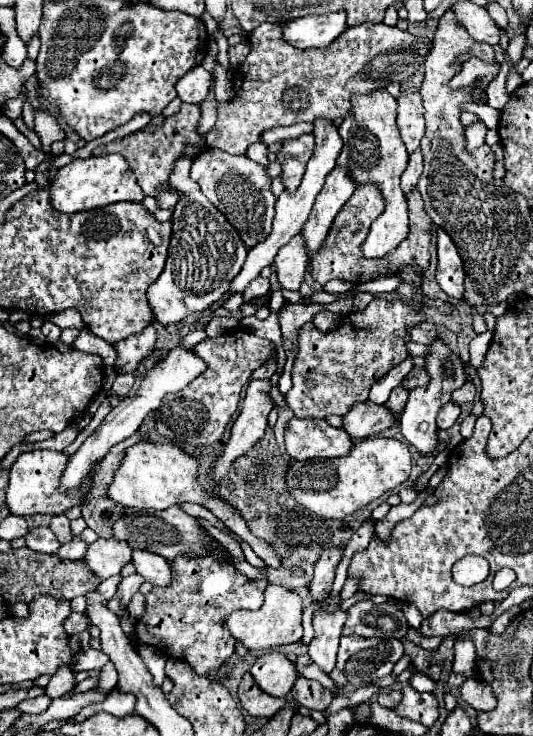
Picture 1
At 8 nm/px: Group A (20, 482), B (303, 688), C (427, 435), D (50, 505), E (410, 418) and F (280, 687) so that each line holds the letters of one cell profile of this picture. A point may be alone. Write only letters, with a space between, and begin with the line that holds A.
A D
B
C E
F

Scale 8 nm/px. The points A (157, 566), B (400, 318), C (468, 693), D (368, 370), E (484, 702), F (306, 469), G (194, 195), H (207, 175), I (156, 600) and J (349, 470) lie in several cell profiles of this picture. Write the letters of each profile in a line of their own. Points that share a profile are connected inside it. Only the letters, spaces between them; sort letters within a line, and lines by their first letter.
A
B D
C E
F J
G
H
I

